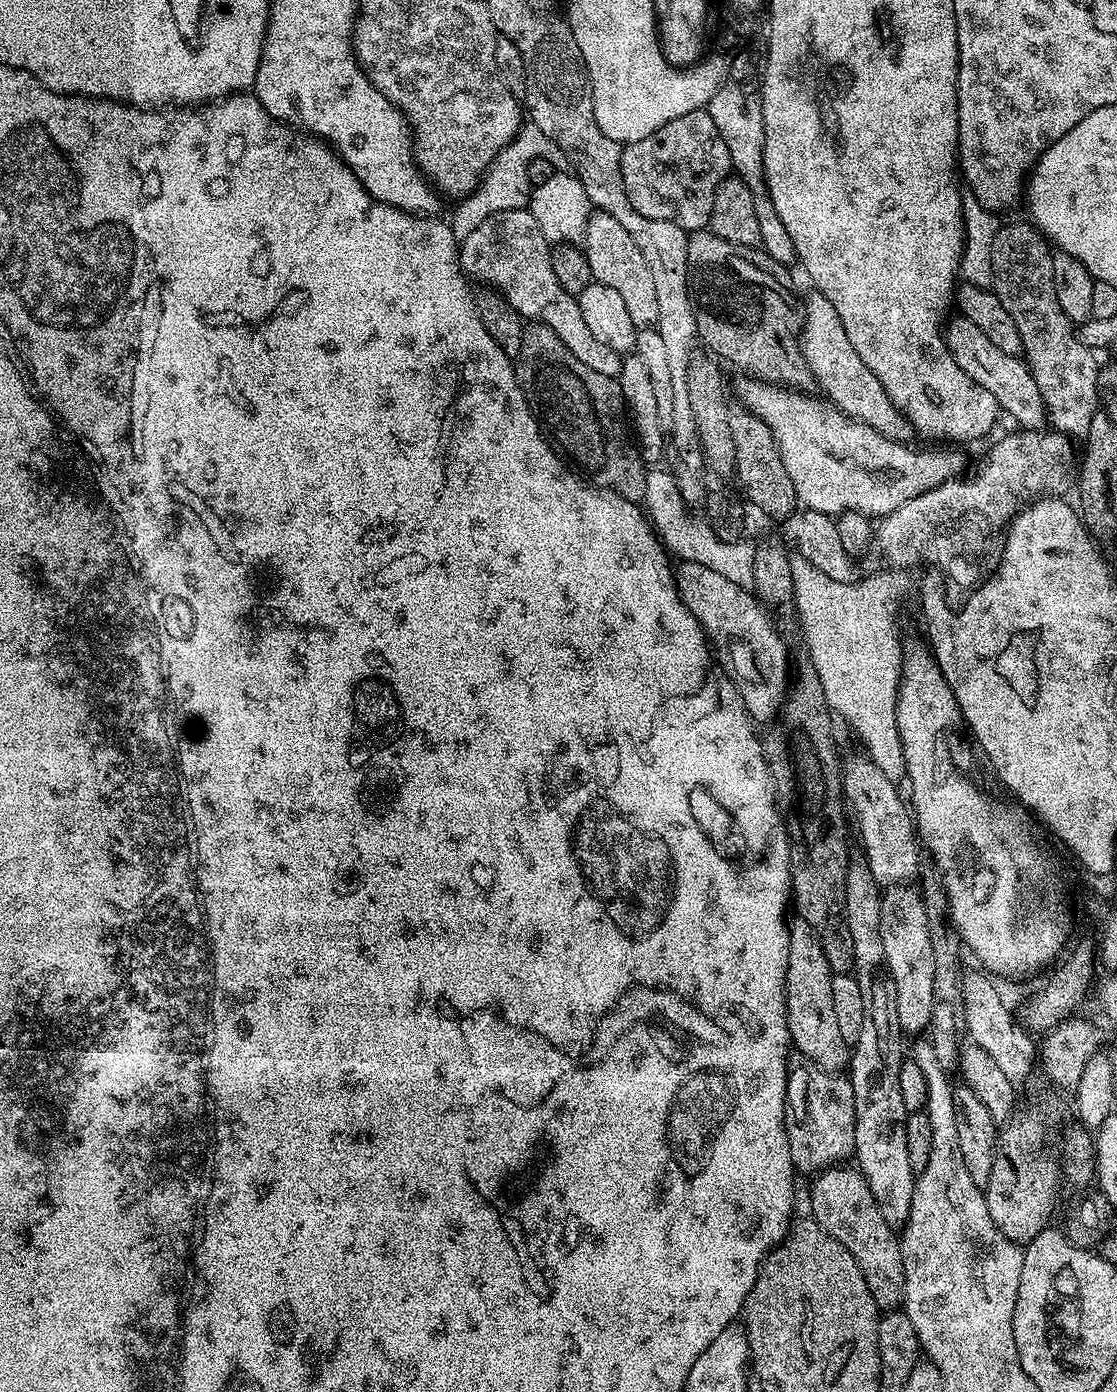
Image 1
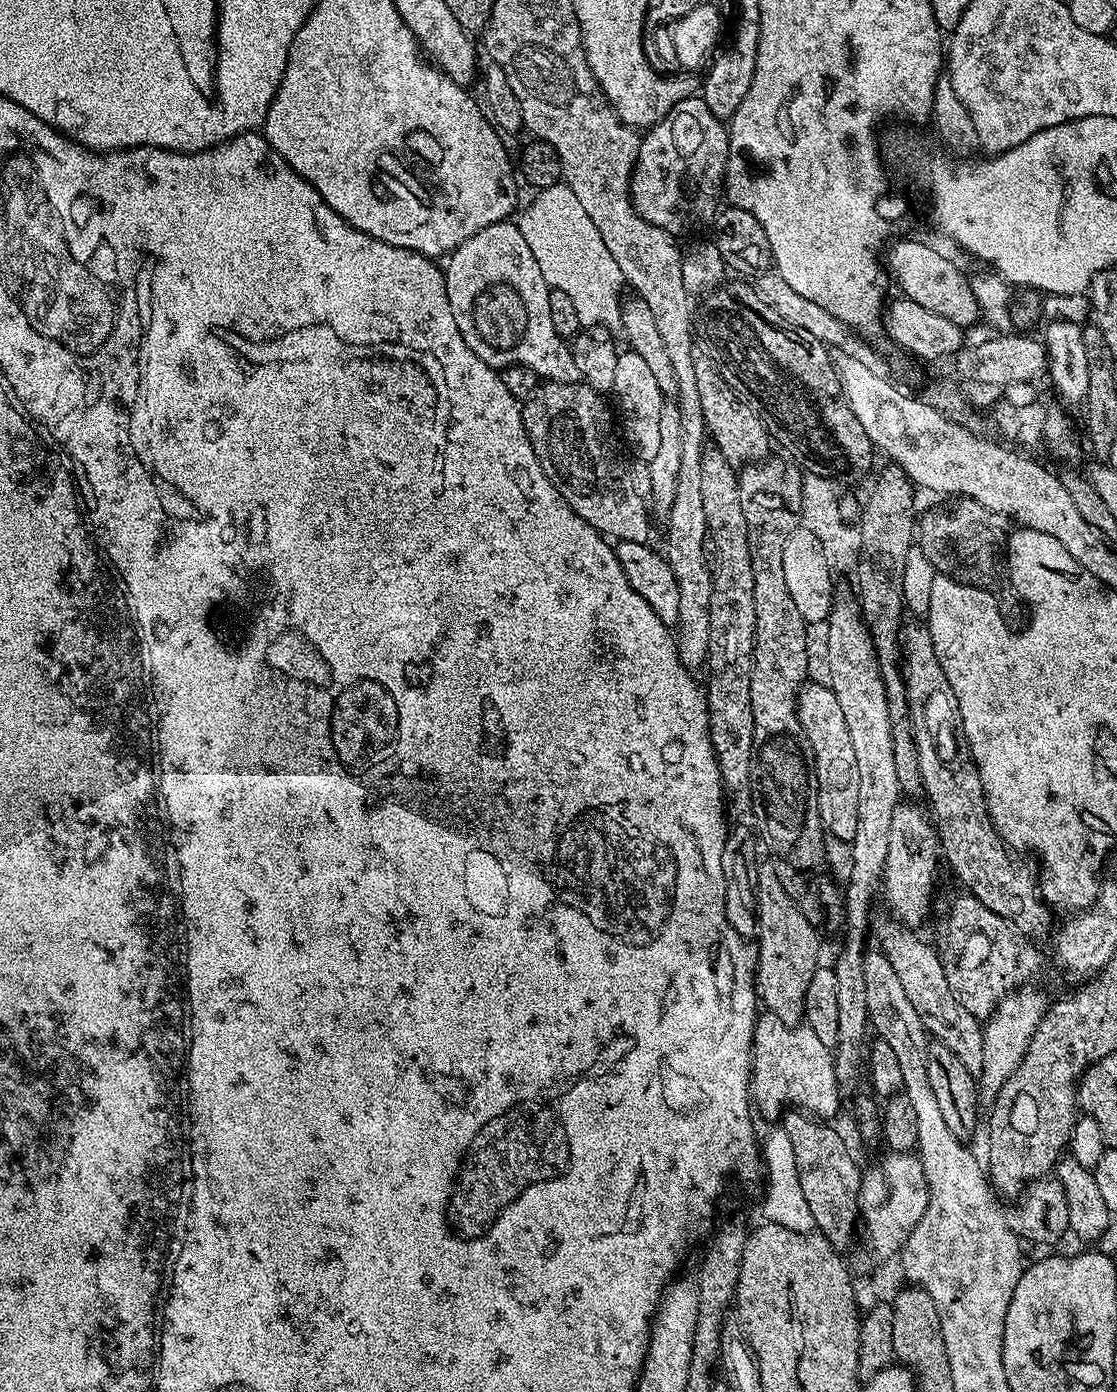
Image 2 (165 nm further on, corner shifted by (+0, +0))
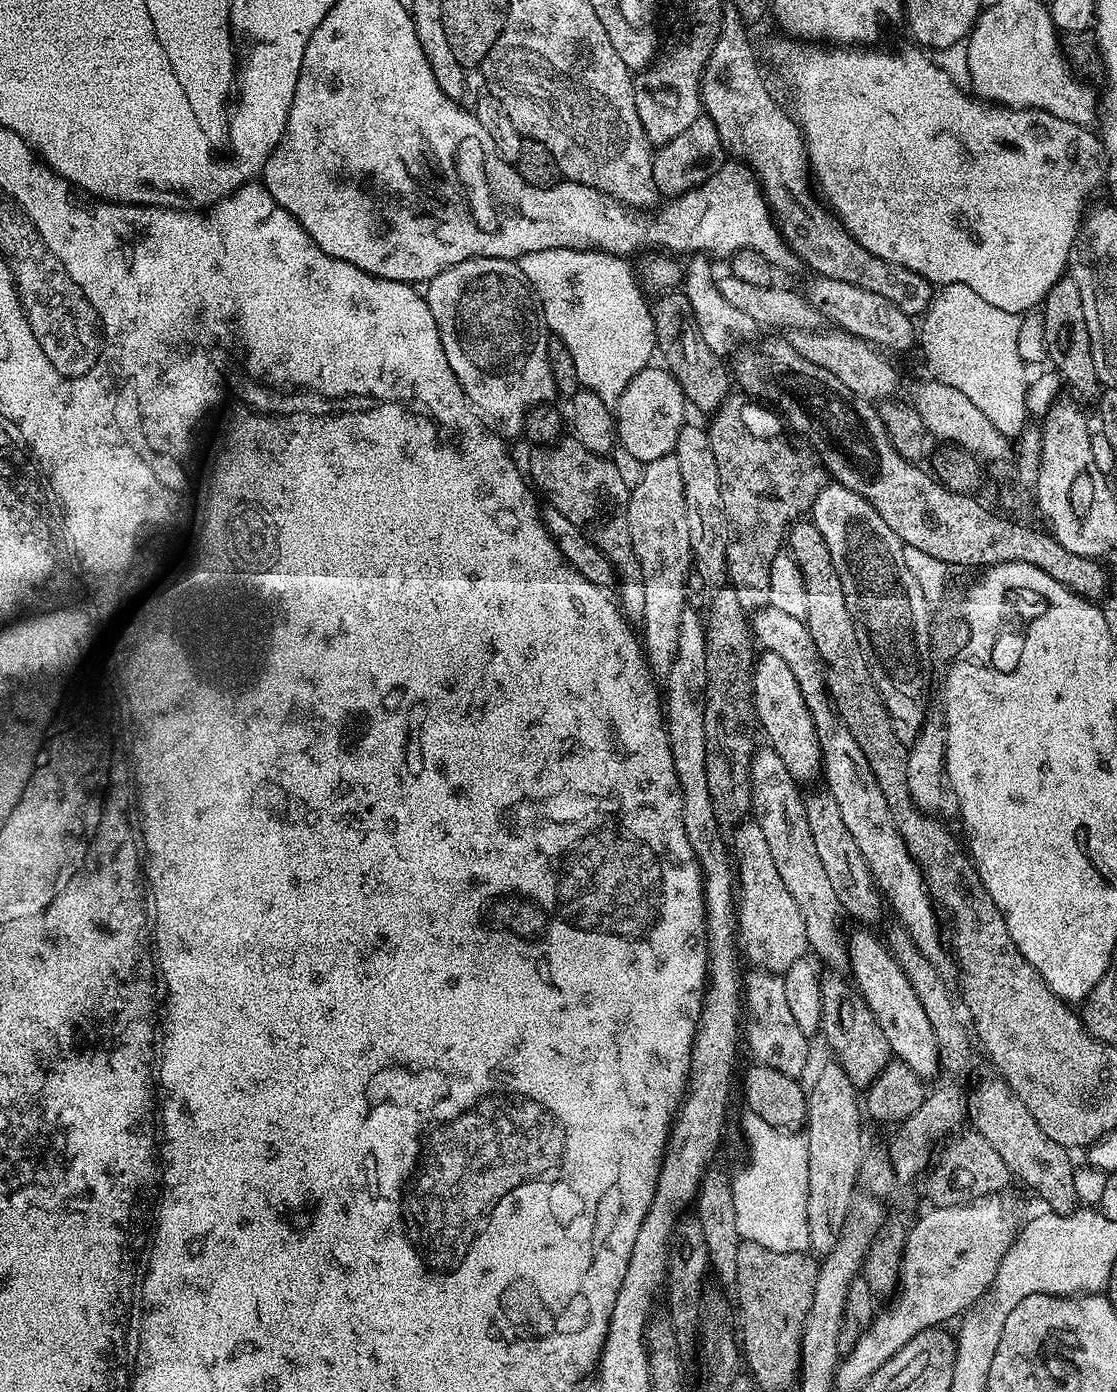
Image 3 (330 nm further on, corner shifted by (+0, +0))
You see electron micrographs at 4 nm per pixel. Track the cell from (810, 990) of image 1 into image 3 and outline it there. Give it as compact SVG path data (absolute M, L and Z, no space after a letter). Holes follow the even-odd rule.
M748 818L735 825L736 837L730 840L734 860L738 865L738 944L757 969L783 974L786 969L805 959L809 951L806 938L806 922L802 922L802 910L794 902L786 882L774 866L770 846L762 835L762 826ZM736 847L736 848L735 848ZM740 863L740 868L739 864Z

